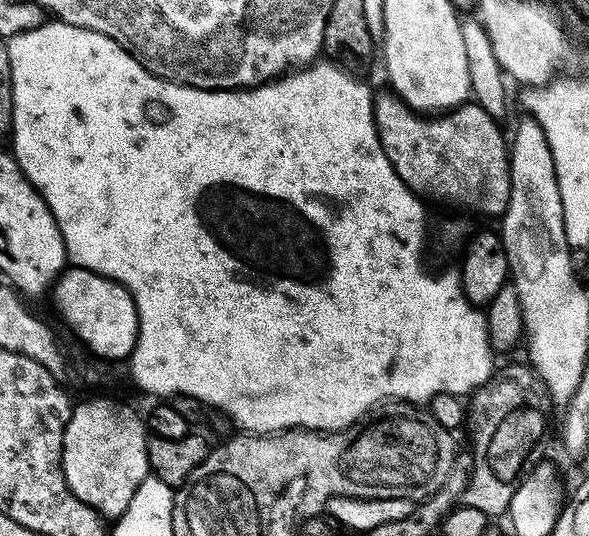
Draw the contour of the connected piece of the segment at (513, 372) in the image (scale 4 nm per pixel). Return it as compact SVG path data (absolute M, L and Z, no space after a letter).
M525 362L522 363L514 363L511 367L504 368L499 379L498 376L491 377L486 383L481 383L468 399L468 414L465 416L465 426L470 427L470 439L474 442L472 451L478 458L474 460L470 480L461 495L460 503L463 507L480 510L488 517L494 517L494 515L505 516L515 490L515 484L498 482L489 471L486 471L488 462L482 456L492 439L493 426L497 424L497 420L501 418L506 410L516 407L517 403L521 401L528 401L534 396L541 396L544 391L542 380L534 372L534 368Z

